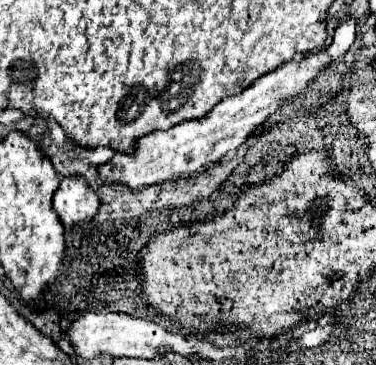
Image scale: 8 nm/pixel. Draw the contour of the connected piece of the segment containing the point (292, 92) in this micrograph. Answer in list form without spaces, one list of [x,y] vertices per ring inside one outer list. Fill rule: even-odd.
[[[355,20],[341,22],[335,30],[333,44],[325,50],[327,60],[314,60],[314,54],[301,58],[299,62],[291,60],[279,66],[279,70],[267,72],[255,86],[249,86],[243,90],[243,94],[227,96],[223,98],[211,112],[207,112],[199,120],[187,120],[179,126],[173,126],[171,130],[155,130],[147,136],[143,136],[131,154],[115,152],[115,156],[99,166],[99,176],[103,182],[121,182],[129,188],[141,188],[147,184],[157,184],[171,180],[175,176],[191,176],[199,172],[201,168],[209,168],[215,162],[219,162],[223,156],[231,156],[245,140],[251,136],[251,132],[261,126],[269,114],[273,114],[279,106],[293,100],[295,96],[301,96],[307,88],[307,84],[323,70],[325,65],[345,56],[345,52],[351,48],[355,40]],[[313,56],[313,60],[312,60]]]

